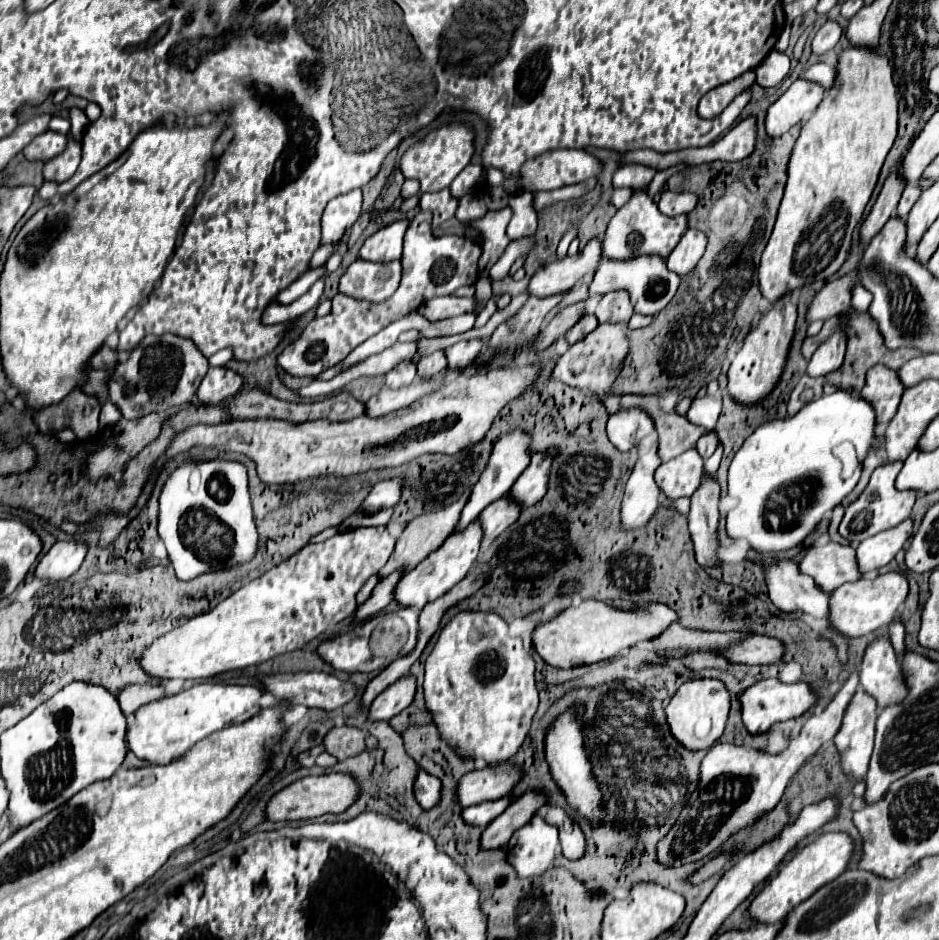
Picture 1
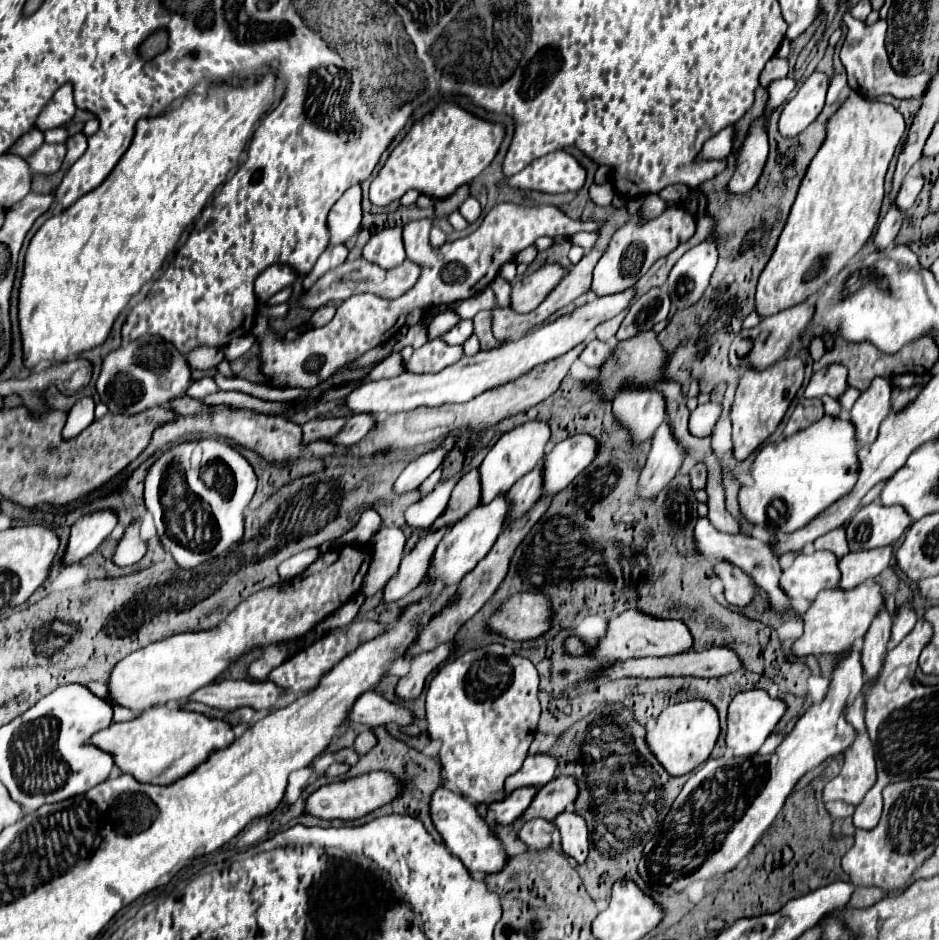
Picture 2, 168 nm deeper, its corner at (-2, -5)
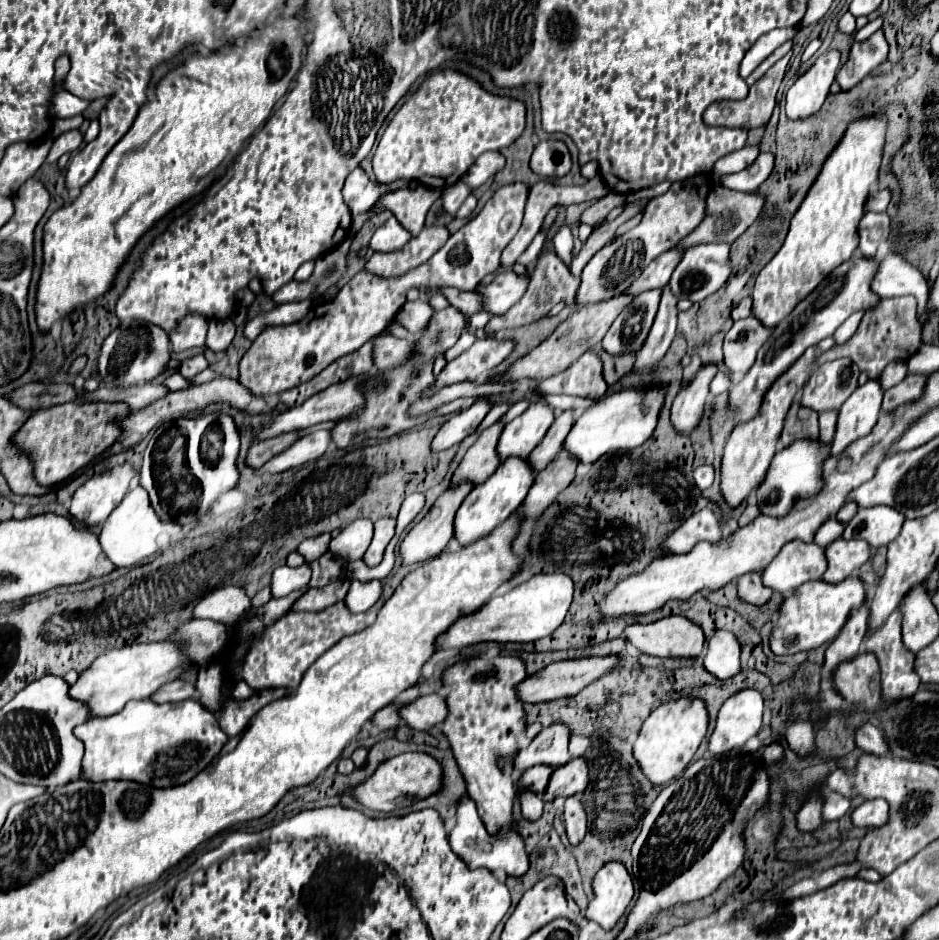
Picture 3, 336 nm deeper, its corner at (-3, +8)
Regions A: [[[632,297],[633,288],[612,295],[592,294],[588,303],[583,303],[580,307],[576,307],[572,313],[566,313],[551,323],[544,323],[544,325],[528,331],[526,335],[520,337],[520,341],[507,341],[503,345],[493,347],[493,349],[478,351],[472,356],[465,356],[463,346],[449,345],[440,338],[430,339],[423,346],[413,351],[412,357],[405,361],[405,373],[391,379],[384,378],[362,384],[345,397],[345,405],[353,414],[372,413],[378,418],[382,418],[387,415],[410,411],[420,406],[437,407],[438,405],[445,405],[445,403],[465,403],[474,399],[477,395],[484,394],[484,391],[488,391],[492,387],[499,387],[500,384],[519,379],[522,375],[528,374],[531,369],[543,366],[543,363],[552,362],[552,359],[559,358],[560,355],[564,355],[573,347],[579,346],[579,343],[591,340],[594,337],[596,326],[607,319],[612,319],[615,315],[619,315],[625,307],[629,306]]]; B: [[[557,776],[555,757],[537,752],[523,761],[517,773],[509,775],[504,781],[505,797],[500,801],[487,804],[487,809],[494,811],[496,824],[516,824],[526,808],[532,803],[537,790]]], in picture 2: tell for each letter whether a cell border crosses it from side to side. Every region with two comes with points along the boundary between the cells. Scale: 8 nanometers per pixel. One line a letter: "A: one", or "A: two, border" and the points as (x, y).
A: two, border (465, 356), (436, 372), (414, 373), (406, 370)
B: two, border (536, 790), (532, 786), (521, 786), (505, 794)

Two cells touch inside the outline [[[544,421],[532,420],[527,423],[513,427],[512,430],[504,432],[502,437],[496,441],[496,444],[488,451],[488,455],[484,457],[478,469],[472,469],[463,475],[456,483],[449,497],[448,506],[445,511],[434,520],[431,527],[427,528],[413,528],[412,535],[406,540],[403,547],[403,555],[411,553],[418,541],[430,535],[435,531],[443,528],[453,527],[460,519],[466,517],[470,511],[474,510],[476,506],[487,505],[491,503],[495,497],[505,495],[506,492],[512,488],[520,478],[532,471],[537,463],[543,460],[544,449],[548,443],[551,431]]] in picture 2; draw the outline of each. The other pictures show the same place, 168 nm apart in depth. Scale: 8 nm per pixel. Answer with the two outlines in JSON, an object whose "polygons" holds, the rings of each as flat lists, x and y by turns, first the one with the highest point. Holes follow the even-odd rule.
{"polygons":[[[532,420,513,427,512,430,501,435,502,437,496,441,496,444,488,451,488,455,484,457,484,461,478,467,481,484,480,505,487,505,495,497,505,495,512,488,512,485,543,460,544,449,551,436,550,430,550,426,544,421]],[[472,469,463,475,456,483,449,497,445,511,434,520,431,527,413,528,412,535,406,540,403,555,411,553,418,541,443,528,453,527,460,519,466,517,470,511,479,505,481,499,481,484,478,469]]]}

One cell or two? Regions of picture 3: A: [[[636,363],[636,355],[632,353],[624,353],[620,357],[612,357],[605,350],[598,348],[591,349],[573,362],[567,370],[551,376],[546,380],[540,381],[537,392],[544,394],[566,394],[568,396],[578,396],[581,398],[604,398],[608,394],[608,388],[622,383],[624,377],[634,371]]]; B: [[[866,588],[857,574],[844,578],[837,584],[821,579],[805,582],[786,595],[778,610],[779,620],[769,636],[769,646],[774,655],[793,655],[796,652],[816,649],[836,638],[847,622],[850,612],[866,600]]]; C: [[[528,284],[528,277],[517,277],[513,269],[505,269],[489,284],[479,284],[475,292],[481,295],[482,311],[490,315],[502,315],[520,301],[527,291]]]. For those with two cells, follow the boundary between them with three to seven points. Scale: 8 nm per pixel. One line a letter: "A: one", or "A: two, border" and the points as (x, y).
A: two, border (595, 350), (602, 361), (602, 375), (608, 387)
B: one
C: one

